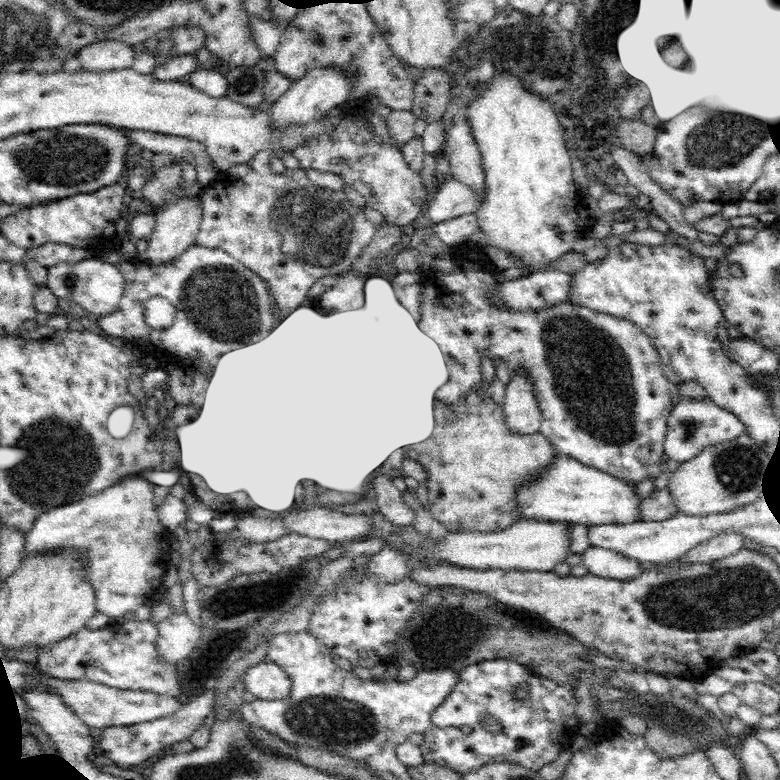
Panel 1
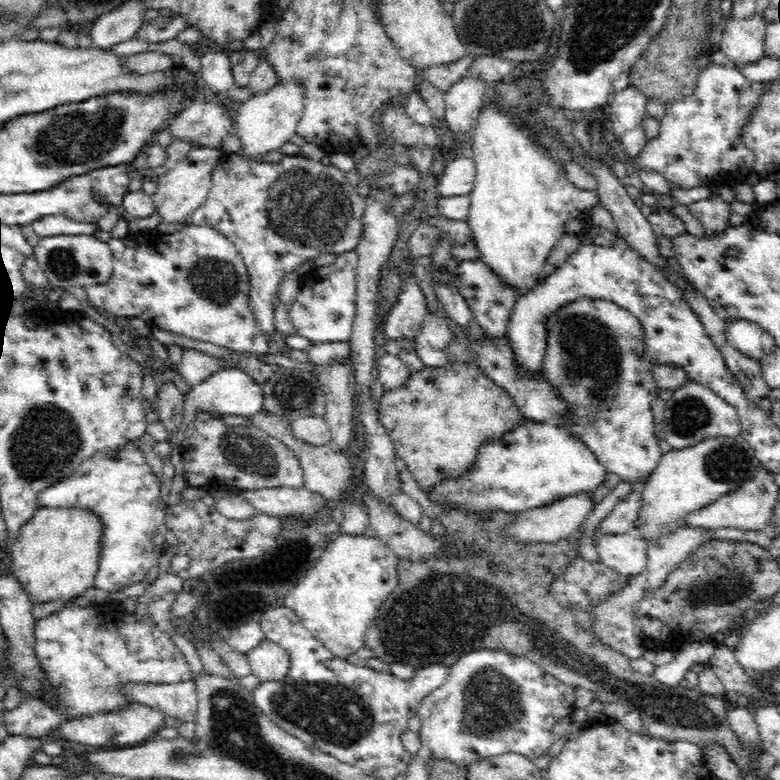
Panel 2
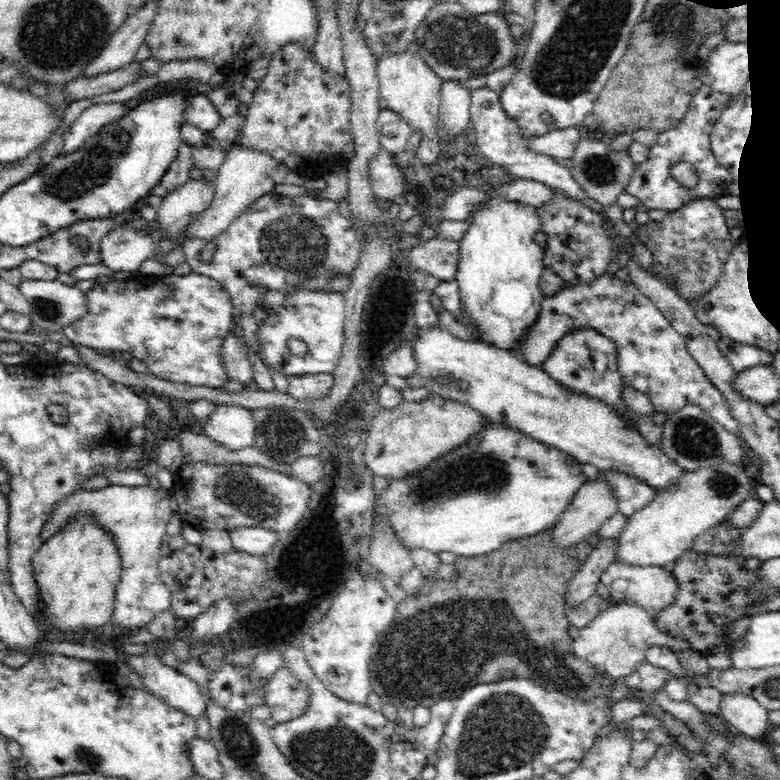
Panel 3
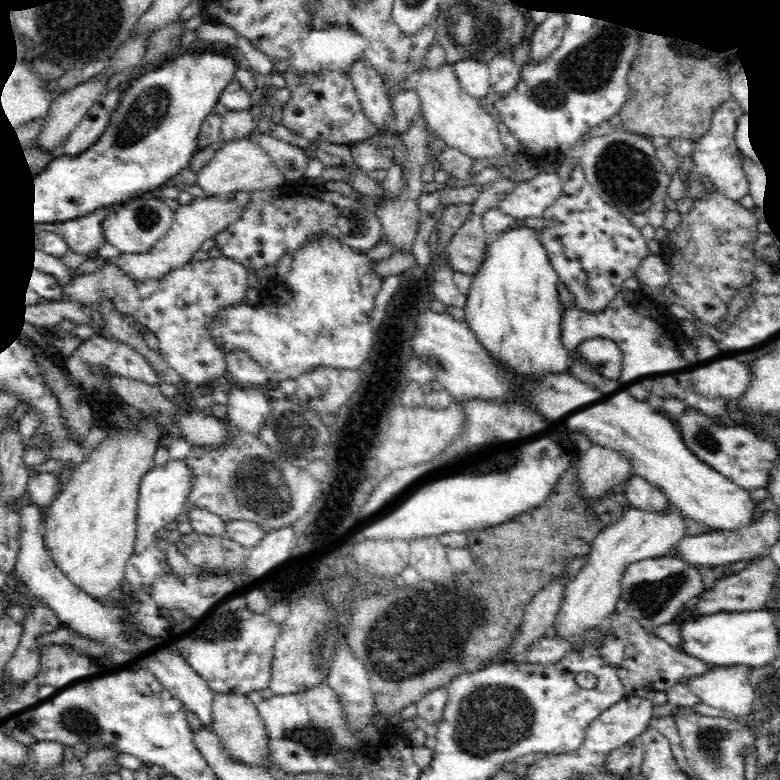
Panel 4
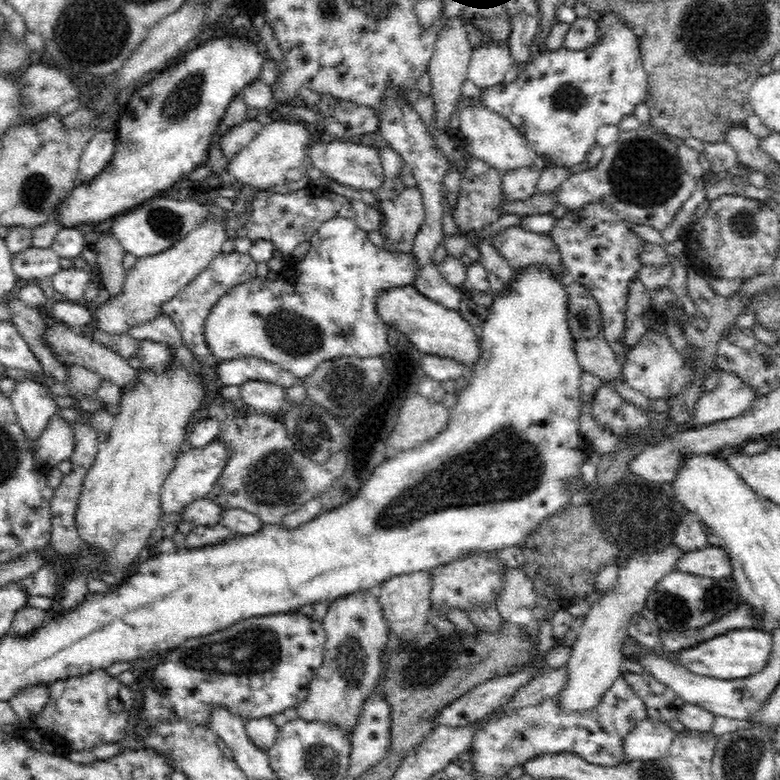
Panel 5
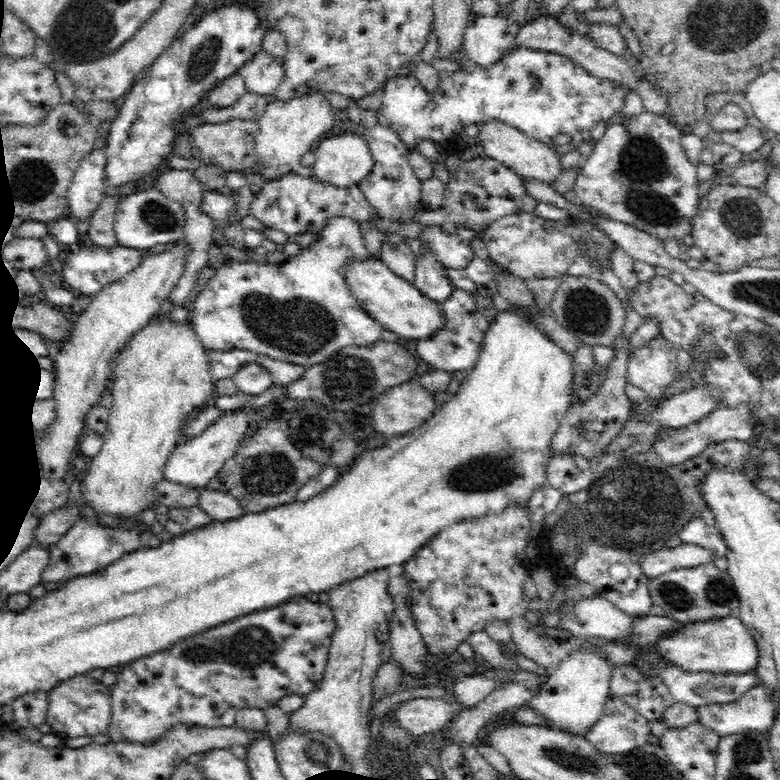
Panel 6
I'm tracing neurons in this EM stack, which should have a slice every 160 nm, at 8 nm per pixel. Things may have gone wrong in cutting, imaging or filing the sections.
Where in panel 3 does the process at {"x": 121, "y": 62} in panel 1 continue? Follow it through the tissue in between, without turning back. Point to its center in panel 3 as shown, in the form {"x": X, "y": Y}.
{"x": 121, "y": 49}

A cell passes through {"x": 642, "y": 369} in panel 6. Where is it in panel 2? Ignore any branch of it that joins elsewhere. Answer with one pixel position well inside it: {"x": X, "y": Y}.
{"x": 657, "y": 294}

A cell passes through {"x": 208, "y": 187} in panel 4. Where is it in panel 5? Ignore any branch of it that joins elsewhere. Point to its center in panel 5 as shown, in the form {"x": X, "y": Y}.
{"x": 281, "y": 148}

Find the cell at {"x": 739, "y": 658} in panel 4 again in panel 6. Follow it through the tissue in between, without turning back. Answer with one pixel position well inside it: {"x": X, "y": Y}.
{"x": 724, "y": 645}

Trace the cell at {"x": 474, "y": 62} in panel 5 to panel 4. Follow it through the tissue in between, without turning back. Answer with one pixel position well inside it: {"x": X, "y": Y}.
{"x": 474, "y": 77}

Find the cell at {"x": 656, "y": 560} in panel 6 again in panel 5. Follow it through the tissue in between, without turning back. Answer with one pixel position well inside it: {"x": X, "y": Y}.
{"x": 711, "y": 562}

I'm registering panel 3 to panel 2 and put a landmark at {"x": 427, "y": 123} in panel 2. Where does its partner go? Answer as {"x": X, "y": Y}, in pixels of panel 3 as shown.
{"x": 409, "y": 153}

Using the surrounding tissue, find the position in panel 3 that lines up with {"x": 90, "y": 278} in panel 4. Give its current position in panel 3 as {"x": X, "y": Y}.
{"x": 74, "y": 300}

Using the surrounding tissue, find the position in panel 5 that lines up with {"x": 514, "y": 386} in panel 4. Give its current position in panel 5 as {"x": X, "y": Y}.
{"x": 532, "y": 383}

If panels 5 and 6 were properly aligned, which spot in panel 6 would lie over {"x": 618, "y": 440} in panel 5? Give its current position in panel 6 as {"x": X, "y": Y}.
{"x": 617, "y": 431}

